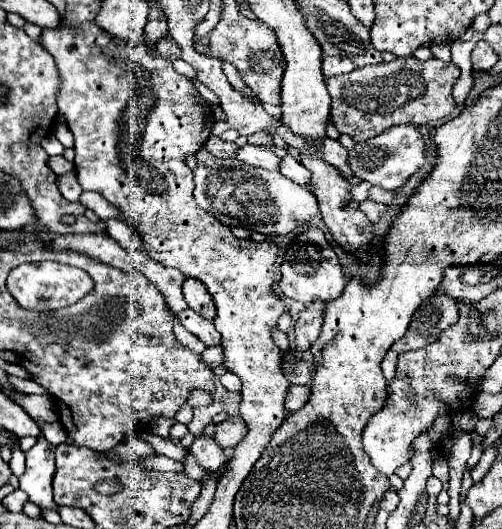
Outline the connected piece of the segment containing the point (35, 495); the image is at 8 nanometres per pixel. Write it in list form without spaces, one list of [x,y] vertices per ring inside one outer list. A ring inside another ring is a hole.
[[[38,438],[36,446],[26,452],[26,470],[18,478],[20,490],[28,494],[28,500],[42,510],[58,510],[52,500],[52,474],[54,474],[54,446],[46,438]]]

